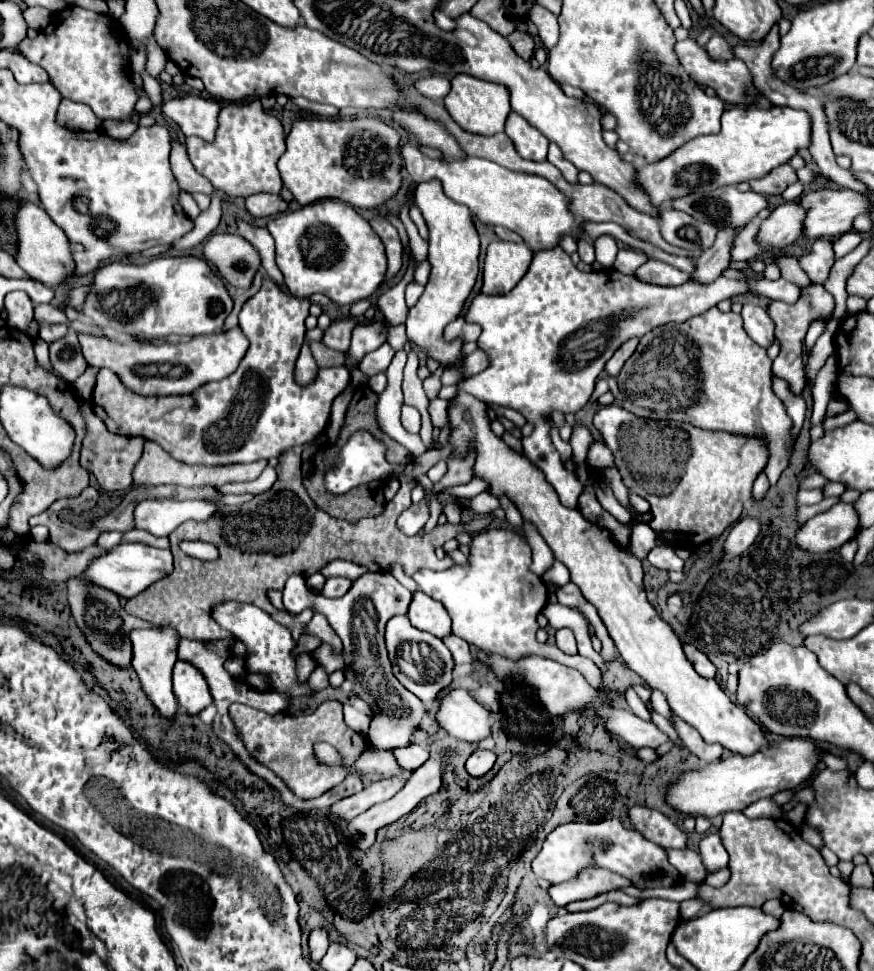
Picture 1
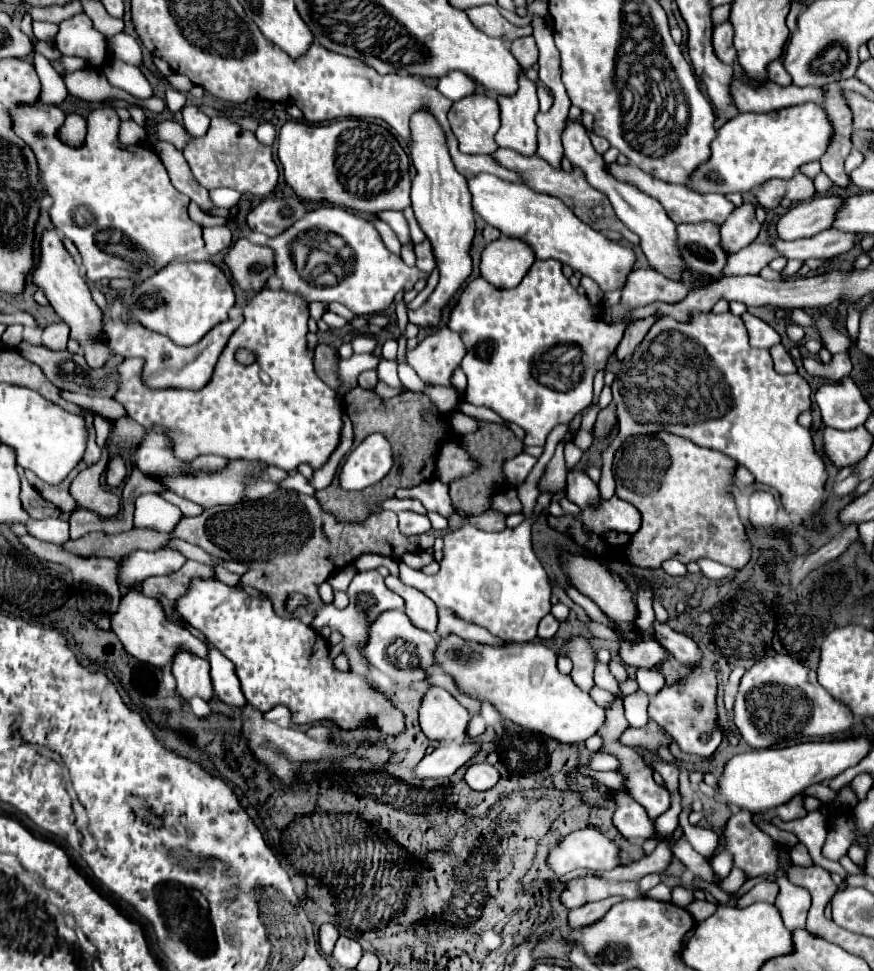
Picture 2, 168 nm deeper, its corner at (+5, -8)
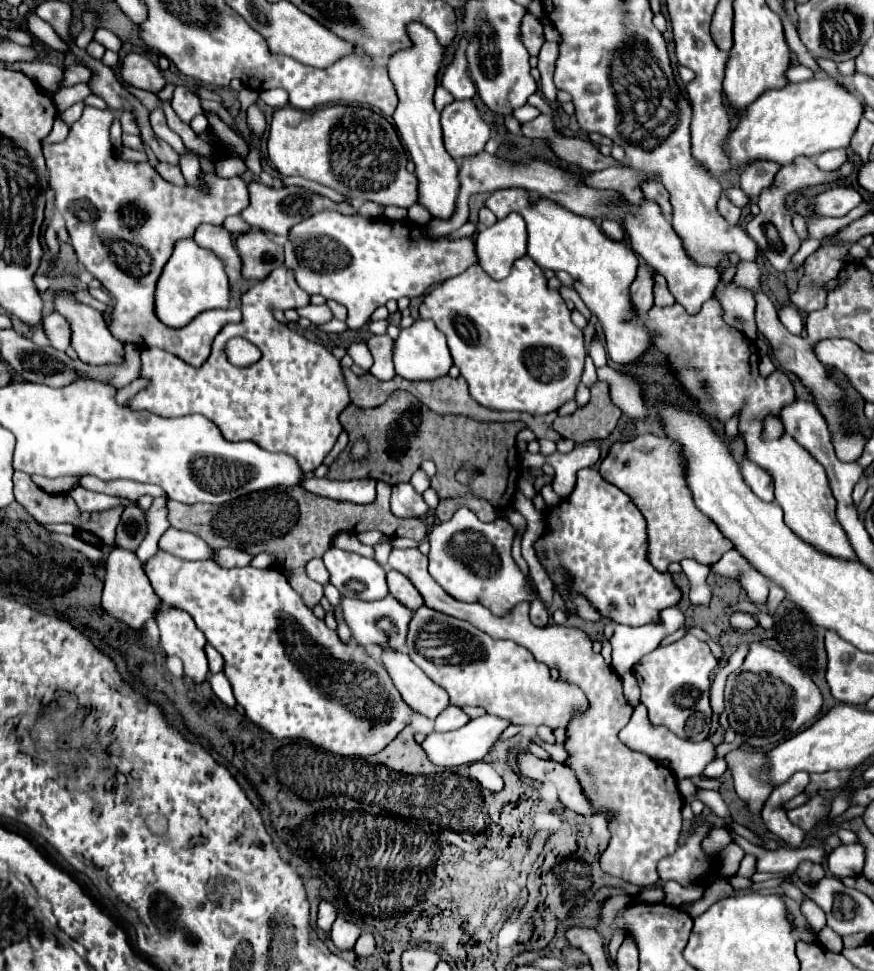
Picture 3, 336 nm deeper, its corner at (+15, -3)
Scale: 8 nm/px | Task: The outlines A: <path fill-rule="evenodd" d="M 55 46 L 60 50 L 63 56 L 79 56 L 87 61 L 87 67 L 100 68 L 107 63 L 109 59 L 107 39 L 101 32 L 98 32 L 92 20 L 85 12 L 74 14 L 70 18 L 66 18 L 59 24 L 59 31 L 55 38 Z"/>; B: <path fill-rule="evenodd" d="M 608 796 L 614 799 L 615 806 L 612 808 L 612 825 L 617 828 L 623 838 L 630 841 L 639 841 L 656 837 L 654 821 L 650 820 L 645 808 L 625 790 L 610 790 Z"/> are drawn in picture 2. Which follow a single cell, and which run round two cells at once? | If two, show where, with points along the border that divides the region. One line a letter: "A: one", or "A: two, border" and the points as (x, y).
A: one
B: one

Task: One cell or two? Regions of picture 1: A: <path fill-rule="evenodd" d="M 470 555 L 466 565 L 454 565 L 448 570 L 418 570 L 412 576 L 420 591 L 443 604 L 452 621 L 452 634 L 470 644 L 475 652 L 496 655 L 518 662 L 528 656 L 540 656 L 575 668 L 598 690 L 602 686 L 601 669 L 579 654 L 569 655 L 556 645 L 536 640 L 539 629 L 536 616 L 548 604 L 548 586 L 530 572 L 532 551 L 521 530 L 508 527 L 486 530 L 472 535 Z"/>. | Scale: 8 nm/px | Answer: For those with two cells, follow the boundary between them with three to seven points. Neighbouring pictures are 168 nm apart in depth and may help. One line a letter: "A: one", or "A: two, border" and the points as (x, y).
A: one

